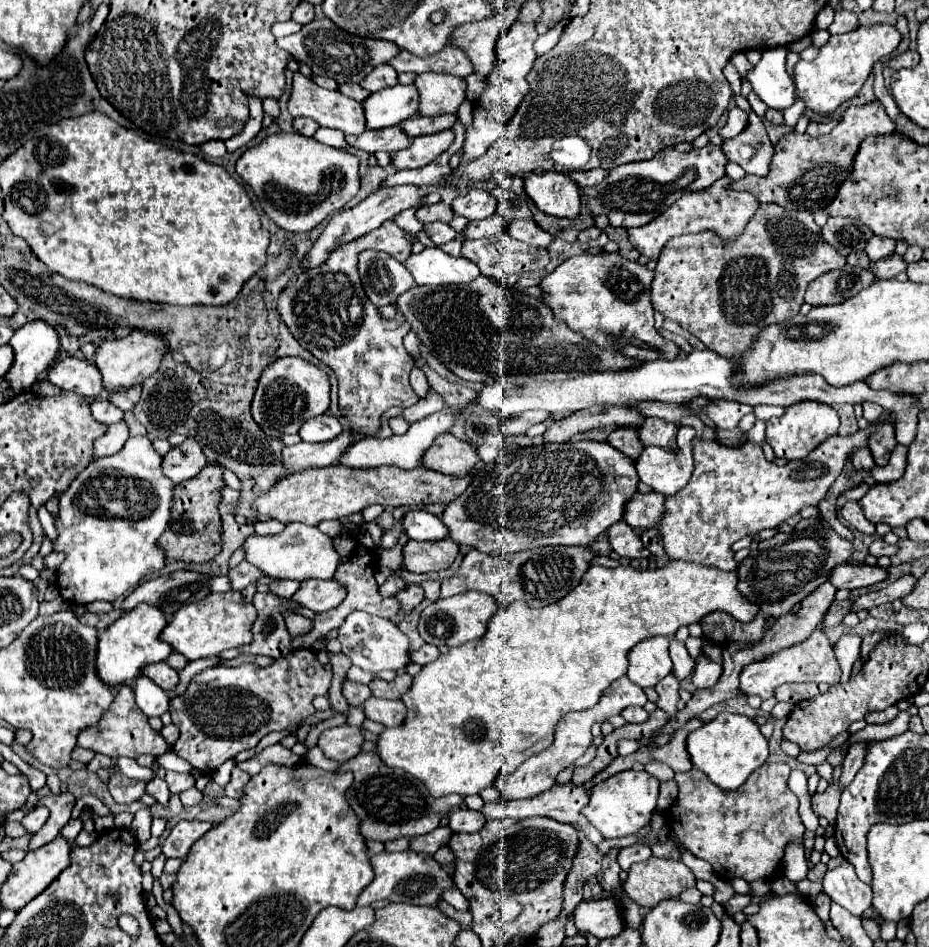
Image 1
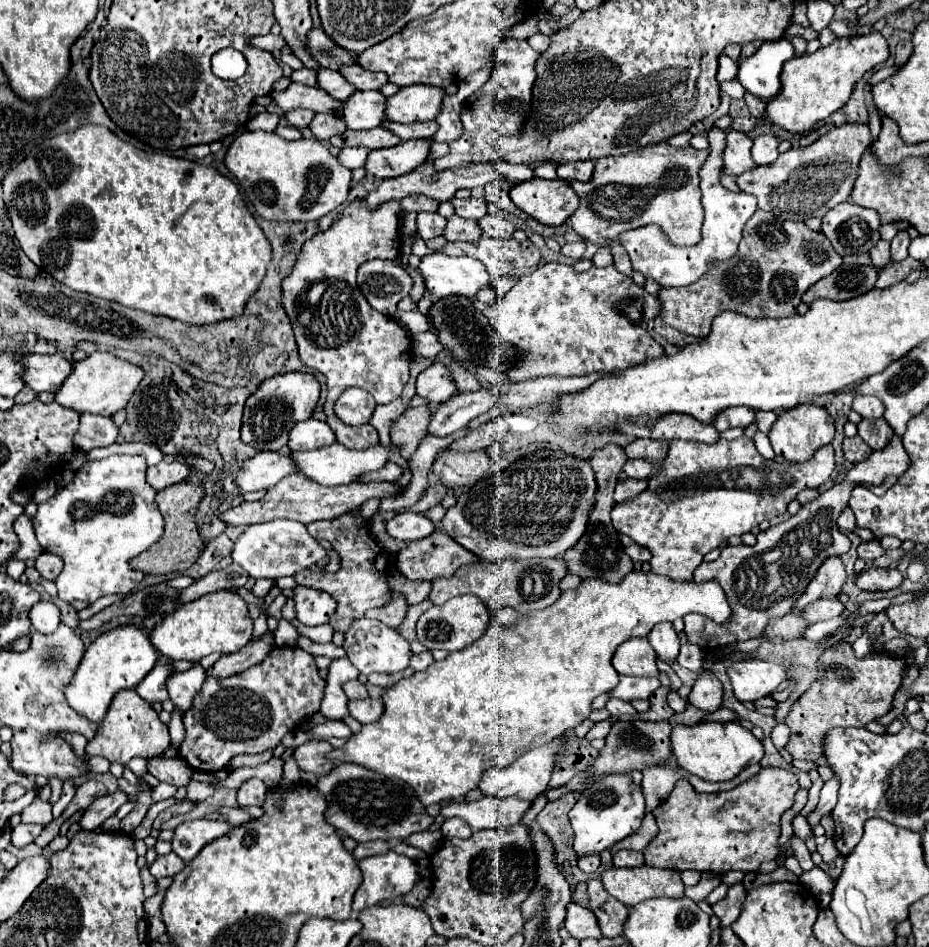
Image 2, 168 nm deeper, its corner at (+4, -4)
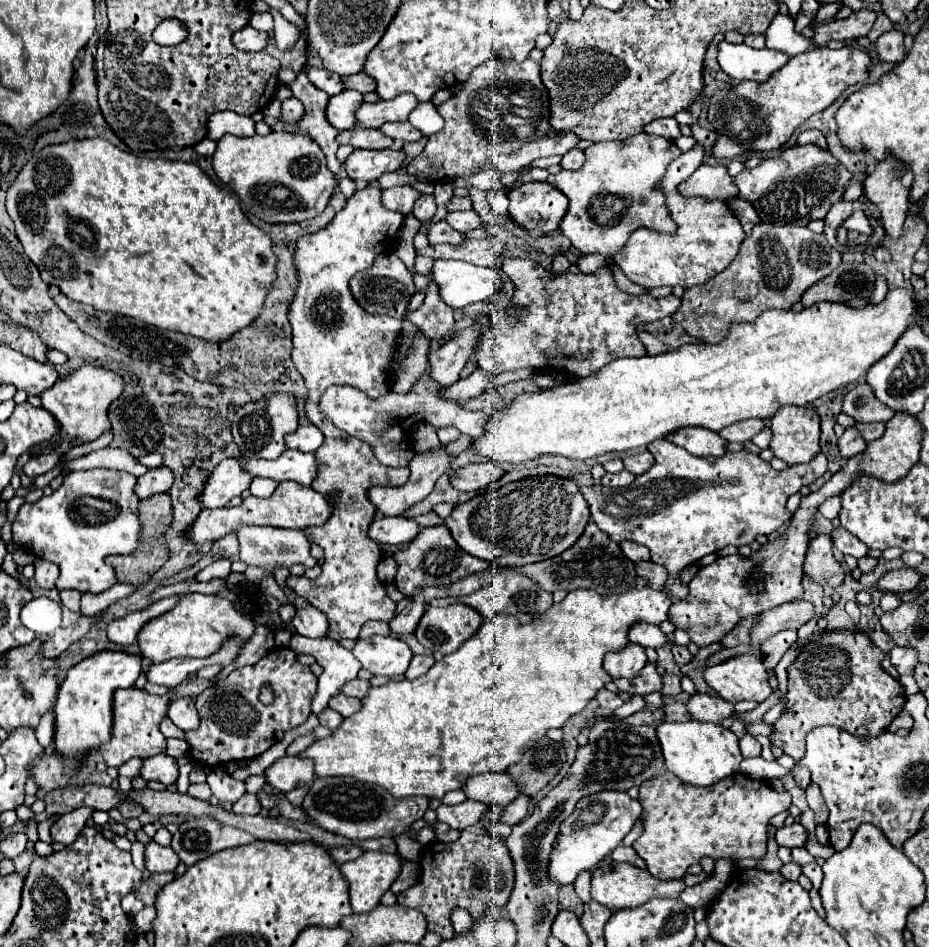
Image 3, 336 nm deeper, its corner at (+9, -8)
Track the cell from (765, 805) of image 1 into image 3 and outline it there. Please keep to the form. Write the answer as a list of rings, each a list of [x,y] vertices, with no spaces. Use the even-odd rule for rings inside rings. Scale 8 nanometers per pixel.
[[[670,771],[656,775],[652,781],[640,785],[638,801],[644,807],[644,833],[634,841],[636,853],[646,861],[646,869],[656,879],[682,879],[686,869],[694,863],[700,863],[702,857],[720,859],[756,859],[760,861],[766,855],[766,839],[768,839],[768,821],[776,813],[786,811],[792,805],[792,795],[788,791],[776,791],[766,781],[756,781],[746,777],[744,773],[734,773],[712,787],[694,787],[686,785]]]

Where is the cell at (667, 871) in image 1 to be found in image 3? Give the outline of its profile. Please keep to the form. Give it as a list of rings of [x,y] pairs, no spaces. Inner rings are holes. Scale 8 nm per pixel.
[[[610,863],[610,865],[600,865],[592,871],[592,897],[596,897],[598,903],[618,911],[626,907],[640,907],[646,901],[654,897],[670,897],[676,899],[680,893],[686,889],[682,879],[676,881],[660,881],[652,877],[646,869],[638,869],[634,865],[622,865],[622,863]]]

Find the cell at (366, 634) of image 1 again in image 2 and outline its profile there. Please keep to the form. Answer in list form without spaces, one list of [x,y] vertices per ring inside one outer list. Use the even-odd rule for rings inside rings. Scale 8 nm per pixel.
[[[357,619],[357,623],[351,625],[351,629],[345,633],[345,645],[343,649],[347,651],[347,657],[353,661],[353,665],[363,673],[395,673],[405,667],[409,667],[411,659],[411,647],[409,643],[399,635],[399,631],[389,629],[373,619]]]

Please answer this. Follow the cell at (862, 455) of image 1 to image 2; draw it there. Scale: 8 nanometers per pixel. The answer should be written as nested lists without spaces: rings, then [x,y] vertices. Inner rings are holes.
[[[845,437],[843,441],[843,451],[845,451],[845,459],[851,463],[859,463],[863,459],[867,459],[869,453],[873,453],[873,449],[859,437]]]

